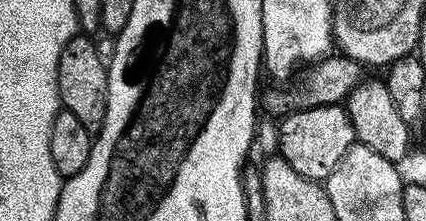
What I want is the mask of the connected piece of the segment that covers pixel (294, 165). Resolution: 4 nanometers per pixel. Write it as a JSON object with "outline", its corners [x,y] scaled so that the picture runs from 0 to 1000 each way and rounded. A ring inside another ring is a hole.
{"outline":[[[796,466],[688,493],[664,525],[655,557],[655,715],[667,719],[671,747],[681,747],[681,765],[709,783],[709,801],[721,810],[770,810],[775,783],[784,783],[784,747],[793,747],[793,729],[803,729],[803,710],[812,710],[817,679],[840,643],[815,480]]]}

